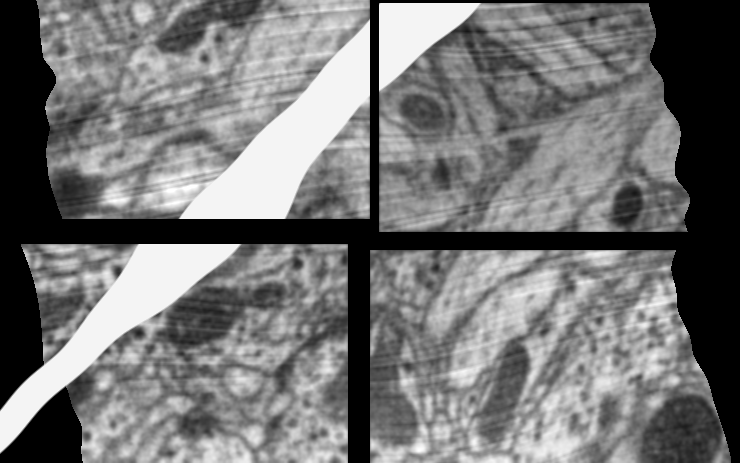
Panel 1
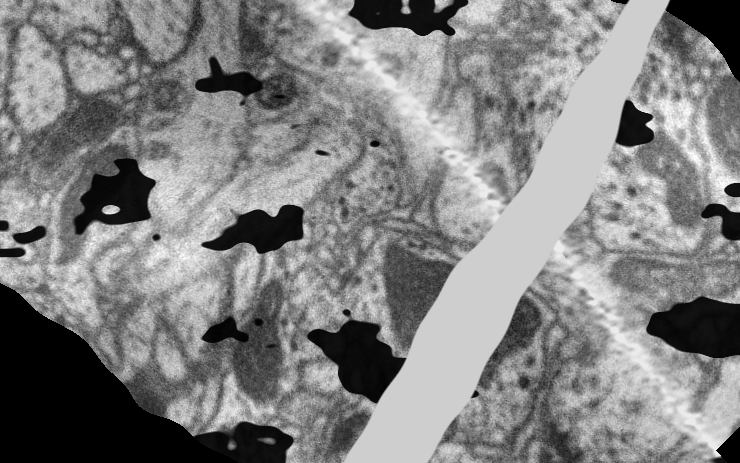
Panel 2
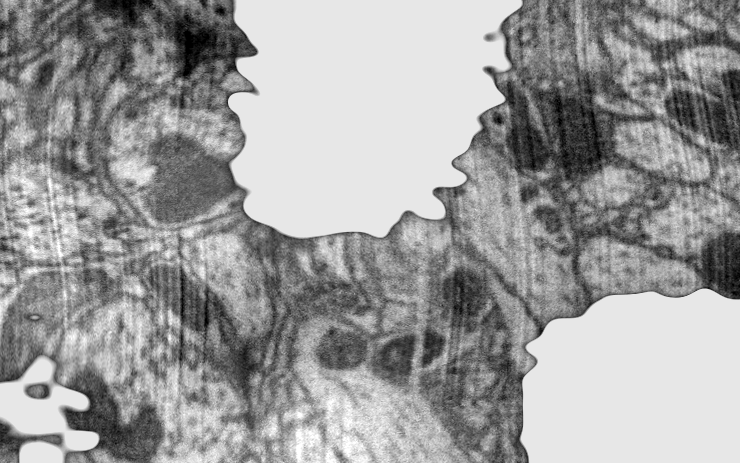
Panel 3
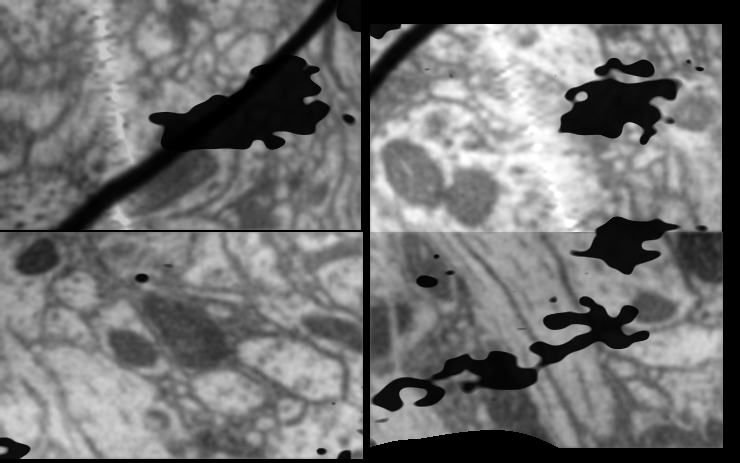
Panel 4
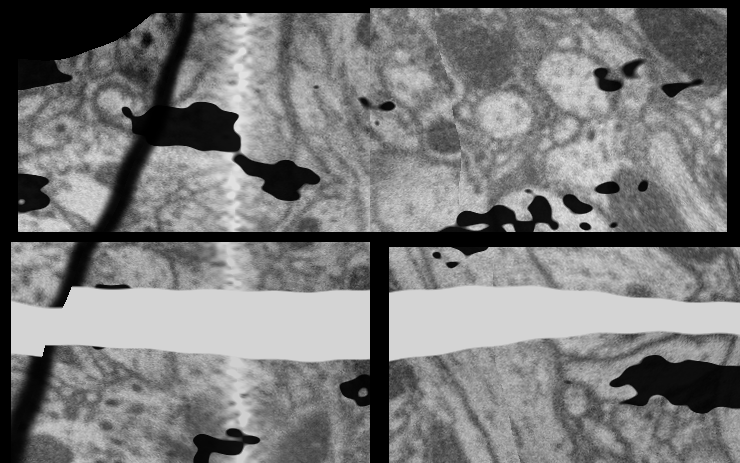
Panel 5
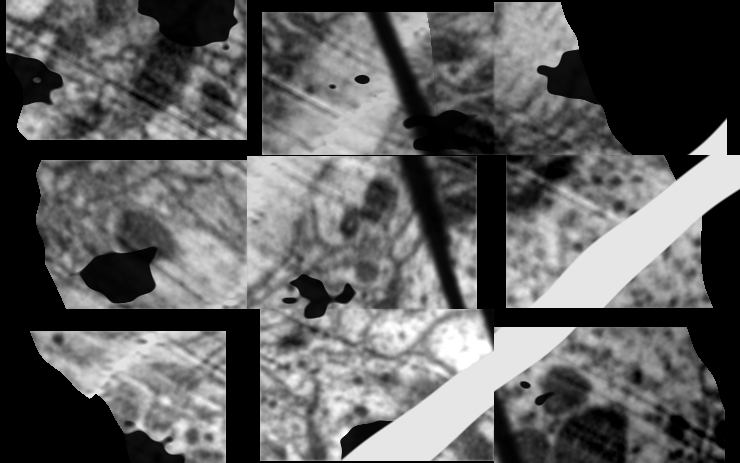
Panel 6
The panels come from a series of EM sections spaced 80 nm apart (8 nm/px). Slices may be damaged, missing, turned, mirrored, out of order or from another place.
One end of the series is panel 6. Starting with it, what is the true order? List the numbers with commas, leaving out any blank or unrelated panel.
6, 5, 4, 3, 2, 1

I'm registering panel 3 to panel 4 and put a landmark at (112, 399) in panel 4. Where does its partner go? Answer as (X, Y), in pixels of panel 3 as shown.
(511, 211)

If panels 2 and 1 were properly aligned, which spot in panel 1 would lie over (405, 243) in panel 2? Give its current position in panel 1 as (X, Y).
(401, 355)

